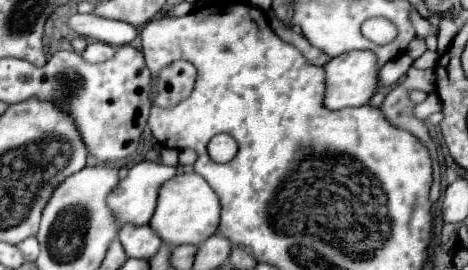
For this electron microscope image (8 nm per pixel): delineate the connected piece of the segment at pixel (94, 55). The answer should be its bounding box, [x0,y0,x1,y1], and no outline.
[82,42,116,64]

